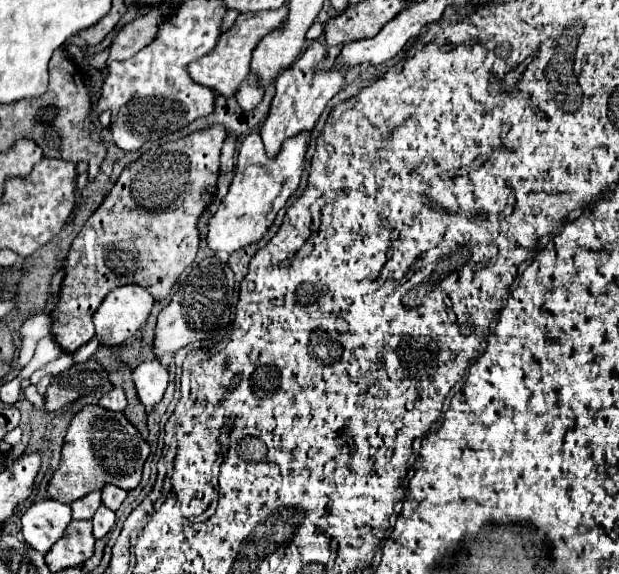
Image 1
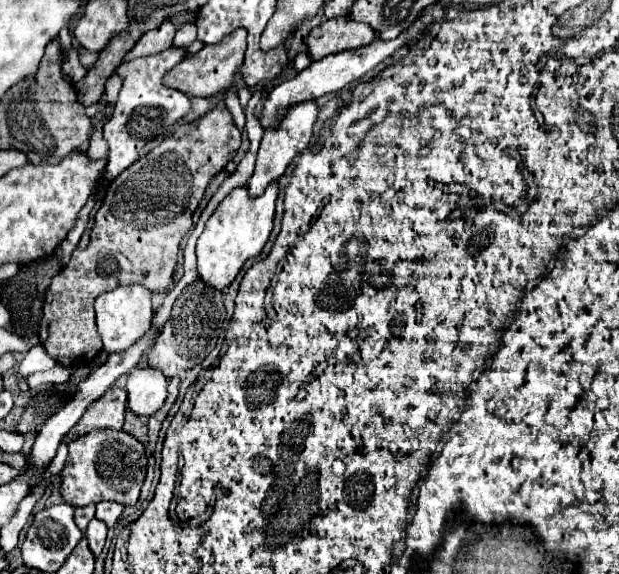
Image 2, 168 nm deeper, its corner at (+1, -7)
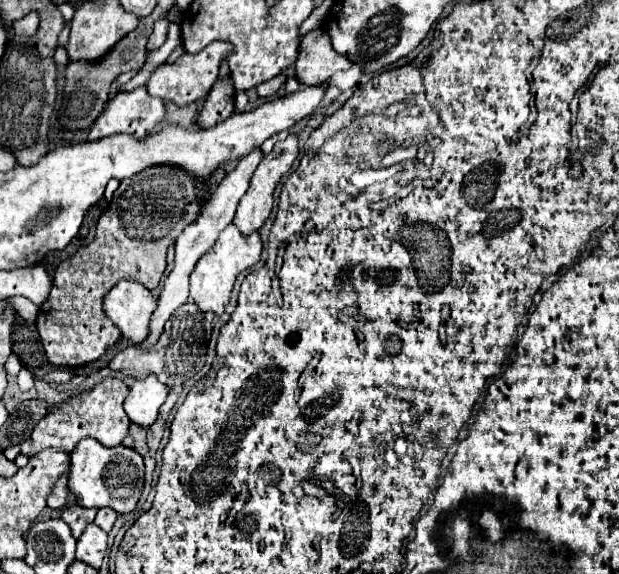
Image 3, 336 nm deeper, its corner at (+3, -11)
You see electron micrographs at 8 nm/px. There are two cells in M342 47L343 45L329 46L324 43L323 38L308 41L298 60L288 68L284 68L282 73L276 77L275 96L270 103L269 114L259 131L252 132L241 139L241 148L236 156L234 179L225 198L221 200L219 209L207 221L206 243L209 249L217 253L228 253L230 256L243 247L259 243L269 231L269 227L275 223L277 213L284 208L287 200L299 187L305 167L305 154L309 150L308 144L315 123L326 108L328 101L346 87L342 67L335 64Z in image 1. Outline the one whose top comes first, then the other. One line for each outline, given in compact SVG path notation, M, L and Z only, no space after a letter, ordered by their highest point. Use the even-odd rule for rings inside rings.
M323 38L308 41L298 60L276 77L275 96L270 103L269 114L259 128L267 157L278 156L286 139L299 133L312 132L328 101L346 87L342 67L335 64L342 47L329 46Z
M259 131L241 139L241 148L236 156L235 176L219 209L207 221L206 243L209 249L229 256L243 247L259 243L269 227L275 223L277 213L299 187L305 167L311 132L299 133L286 139L278 156L267 157Z

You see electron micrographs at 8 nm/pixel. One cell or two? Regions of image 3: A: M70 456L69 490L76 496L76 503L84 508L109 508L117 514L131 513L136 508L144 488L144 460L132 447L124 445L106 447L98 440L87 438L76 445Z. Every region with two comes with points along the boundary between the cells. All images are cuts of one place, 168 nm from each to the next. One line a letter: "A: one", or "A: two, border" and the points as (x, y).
A: one

